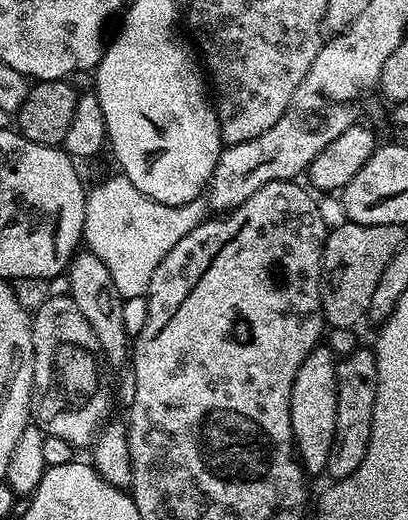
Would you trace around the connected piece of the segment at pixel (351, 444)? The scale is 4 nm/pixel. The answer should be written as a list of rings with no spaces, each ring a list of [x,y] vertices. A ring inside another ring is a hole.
[[[373,349],[354,350],[346,359],[338,362],[338,399],[336,400],[336,436],[332,440],[332,452],[328,452],[326,474],[331,479],[347,478],[360,468],[364,460],[364,452],[368,452],[368,440],[372,432],[372,412],[376,404],[378,391],[378,365]]]

